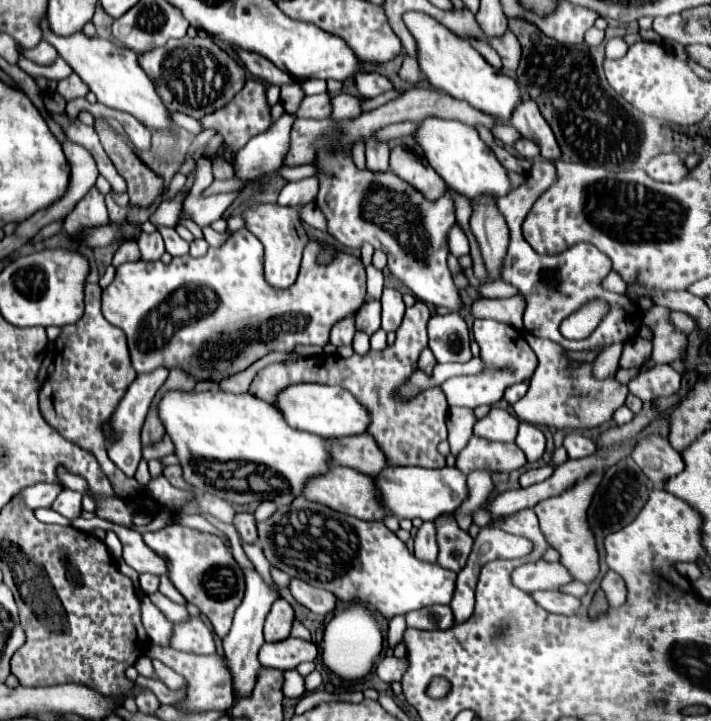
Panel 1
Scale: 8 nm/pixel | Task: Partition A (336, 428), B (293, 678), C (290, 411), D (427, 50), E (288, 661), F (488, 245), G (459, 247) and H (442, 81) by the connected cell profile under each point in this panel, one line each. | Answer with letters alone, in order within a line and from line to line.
A C
B
D H
E
F
G

